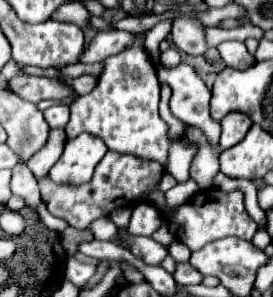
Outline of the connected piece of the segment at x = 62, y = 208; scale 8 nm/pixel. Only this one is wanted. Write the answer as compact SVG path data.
M107 151L107 155L97 165L95 175L89 183L57 185L47 175L39 181L39 189L41 189L41 199L45 201L51 215L63 217L75 229L85 229L91 221L109 215L113 209L133 207L141 199L155 205L159 211L165 211L165 197L161 191L157 191L159 179L161 179L161 163L145 161L135 155Z

